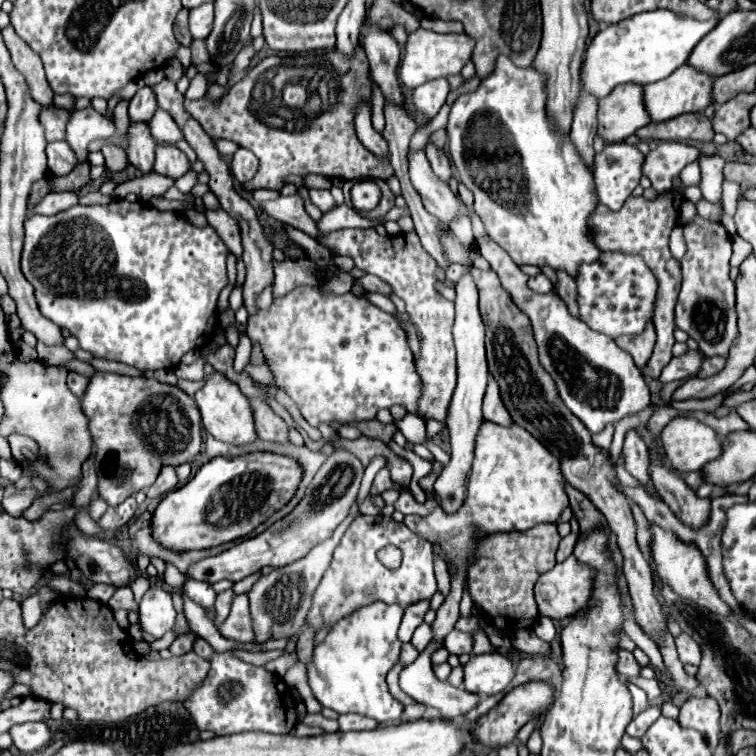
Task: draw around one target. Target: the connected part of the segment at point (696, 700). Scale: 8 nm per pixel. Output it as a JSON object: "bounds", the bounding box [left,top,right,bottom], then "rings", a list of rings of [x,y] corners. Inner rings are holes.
{"bounds":[678,697,722,749],"rings":[[[690,697],[680,707],[678,721],[680,721],[682,727],[700,731],[706,737],[706,741],[708,741],[708,745],[712,749],[722,739],[722,733],[720,733],[720,709],[718,709],[716,699],[712,699],[712,697]]]}

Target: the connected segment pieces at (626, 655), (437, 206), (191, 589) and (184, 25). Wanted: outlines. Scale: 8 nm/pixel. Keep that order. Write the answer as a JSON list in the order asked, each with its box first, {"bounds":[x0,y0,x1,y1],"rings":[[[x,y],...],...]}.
[{"bounds":[618,649,642,677],"rings":[[[620,649],[620,659],[618,659],[618,673],[624,677],[638,677],[642,667],[638,665],[638,661],[634,659],[634,655],[626,649]]]},{"bounds":[408,151,474,223],"rings":[[[424,151],[408,153],[408,165],[410,165],[412,185],[420,193],[428,213],[438,217],[442,223],[452,223],[458,217],[474,215],[474,211],[468,209],[462,203],[462,199],[442,179],[436,179]]]},{"bounds":[184,579,216,607],"rings":[[[188,579],[184,589],[186,589],[188,597],[202,607],[212,607],[212,603],[216,599],[216,593],[214,593],[212,585],[204,583],[204,581],[198,581],[198,579]]]},{"bounds":[174,9,192,47],"rings":[[[182,9],[176,17],[176,23],[174,23],[174,33],[176,33],[176,39],[180,41],[180,45],[184,47],[190,47],[192,43],[192,35],[188,31],[188,9]]]}]

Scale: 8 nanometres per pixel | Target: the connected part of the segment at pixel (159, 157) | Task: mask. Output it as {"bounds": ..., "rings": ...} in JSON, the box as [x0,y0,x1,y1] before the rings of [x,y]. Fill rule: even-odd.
{"bounds":[154,145,190,177],"rings":[[[158,145],[156,147],[156,161],[154,171],[166,177],[182,177],[190,169],[186,155],[174,145]]]}

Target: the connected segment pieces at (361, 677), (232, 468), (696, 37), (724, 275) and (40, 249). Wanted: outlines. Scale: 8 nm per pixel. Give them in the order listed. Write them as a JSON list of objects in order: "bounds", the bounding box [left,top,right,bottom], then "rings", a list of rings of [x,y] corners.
[{"bounds":[306,601,404,723],"rings":[[[384,601],[364,605],[360,607],[360,611],[354,611],[350,617],[340,619],[340,623],[336,623],[336,627],[328,631],[324,641],[314,647],[312,661],[306,665],[308,685],[322,707],[334,709],[336,713],[366,715],[366,717],[376,719],[378,723],[390,723],[402,715],[404,707],[390,695],[388,685],[386,685],[386,675],[400,657],[402,643],[398,639],[398,627],[400,627],[402,615],[404,615],[404,607],[400,605],[388,605]]]},{"bounds":[152,453,302,553],"rings":[[[276,453],[214,457],[186,485],[170,491],[160,501],[152,513],[152,539],[164,549],[182,553],[210,549],[246,537],[290,501],[300,477],[302,467],[294,459]]]},{"bounds":[580,9,716,99],"rings":[[[668,9],[638,13],[616,25],[608,25],[604,31],[598,31],[586,49],[586,59],[582,63],[580,81],[582,89],[596,99],[606,97],[620,83],[654,83],[680,65],[686,63],[688,55],[696,43],[716,27],[716,19],[698,21],[692,17],[680,17]]]},{"bounds":[676,215,736,357],"rings":[[[700,215],[684,225],[684,239],[688,251],[682,263],[682,289],[676,303],[676,327],[686,331],[706,357],[724,357],[736,341],[736,309],[734,309],[734,281],[730,279],[732,243],[726,229],[716,221],[706,221]]]},{"bounds":[22,199,228,371],"rings":[[[114,199],[108,205],[76,205],[72,209],[66,209],[62,213],[56,213],[52,217],[44,215],[30,215],[24,221],[26,229],[26,239],[24,239],[24,251],[22,251],[22,273],[24,277],[34,285],[36,289],[36,301],[44,317],[60,325],[62,329],[68,329],[78,341],[80,347],[94,353],[100,359],[110,359],[110,361],[120,361],[132,367],[138,367],[142,371],[154,371],[154,369],[174,369],[182,355],[194,349],[202,349],[206,341],[212,337],[216,329],[216,301],[226,287],[228,277],[226,277],[226,255],[228,247],[222,243],[218,233],[208,225],[208,227],[194,227],[184,215],[172,213],[172,211],[158,211],[150,203],[144,201],[126,201],[126,199]]]}]

